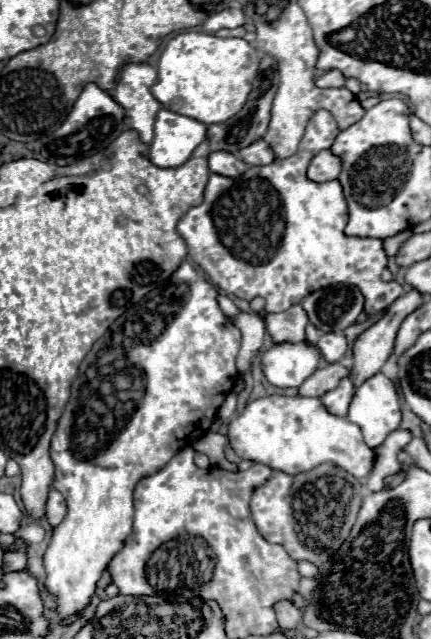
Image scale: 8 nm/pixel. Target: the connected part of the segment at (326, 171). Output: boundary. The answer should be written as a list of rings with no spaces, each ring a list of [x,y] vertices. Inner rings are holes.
[[[321,150],[319,154],[311,158],[309,168],[307,168],[307,178],[317,184],[323,184],[323,182],[337,180],[339,172],[341,172],[339,158],[333,156],[329,150]]]

